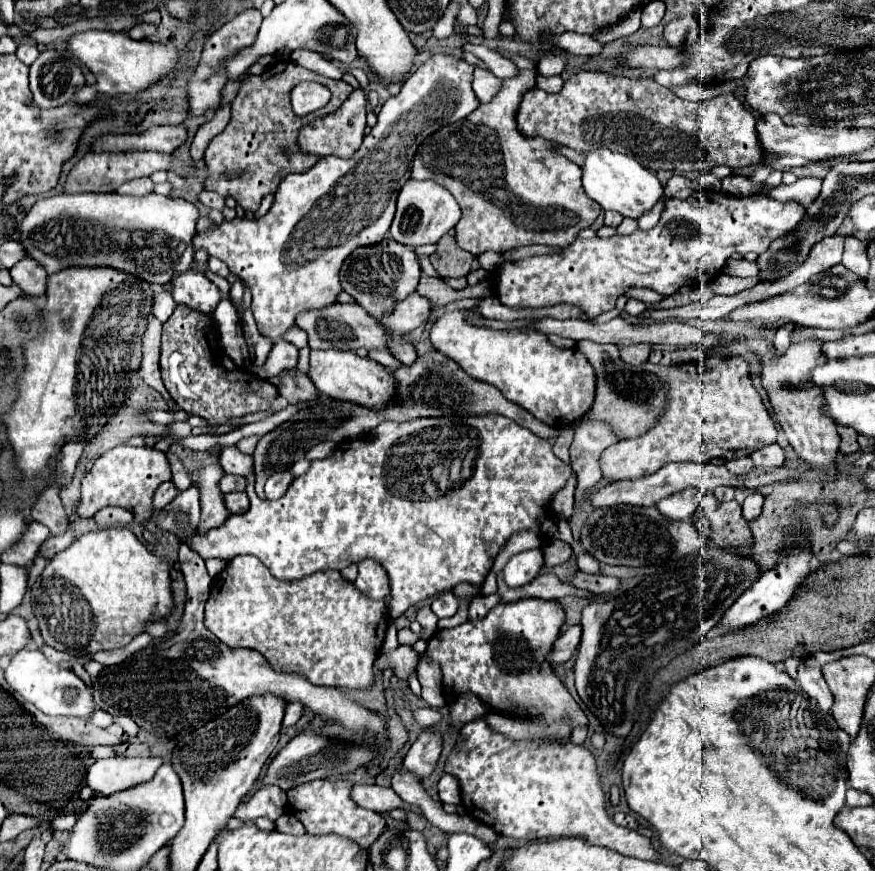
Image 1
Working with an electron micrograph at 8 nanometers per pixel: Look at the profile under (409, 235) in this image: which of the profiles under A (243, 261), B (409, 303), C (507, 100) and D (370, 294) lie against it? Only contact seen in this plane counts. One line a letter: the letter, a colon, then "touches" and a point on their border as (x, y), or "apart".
A: touches (396, 206)
B: apart
C: touches (447, 190)
D: touches (400, 242)

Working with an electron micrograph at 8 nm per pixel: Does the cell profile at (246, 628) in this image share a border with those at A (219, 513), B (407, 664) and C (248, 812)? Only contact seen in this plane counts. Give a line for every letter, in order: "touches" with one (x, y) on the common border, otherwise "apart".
A: apart
B: touches (375, 660)
C: apart

